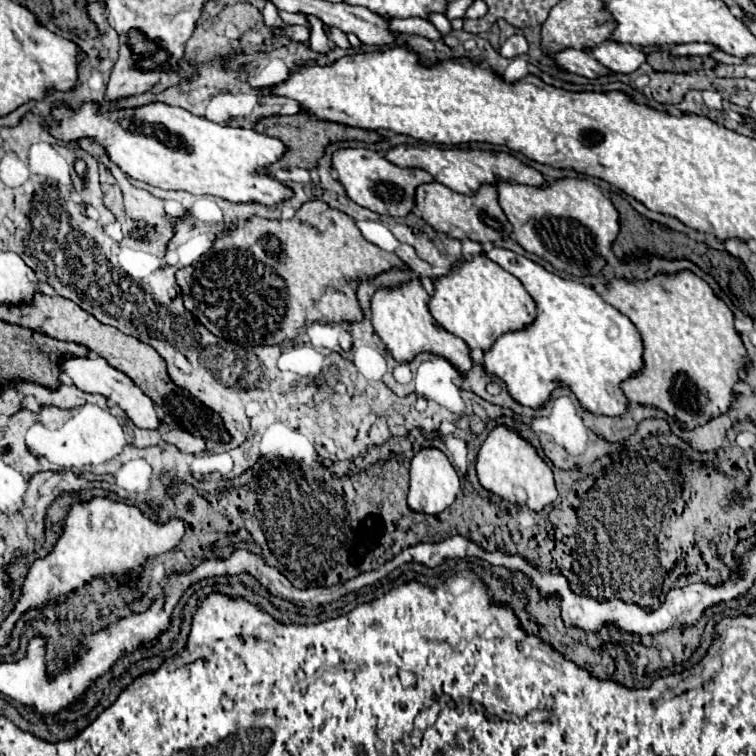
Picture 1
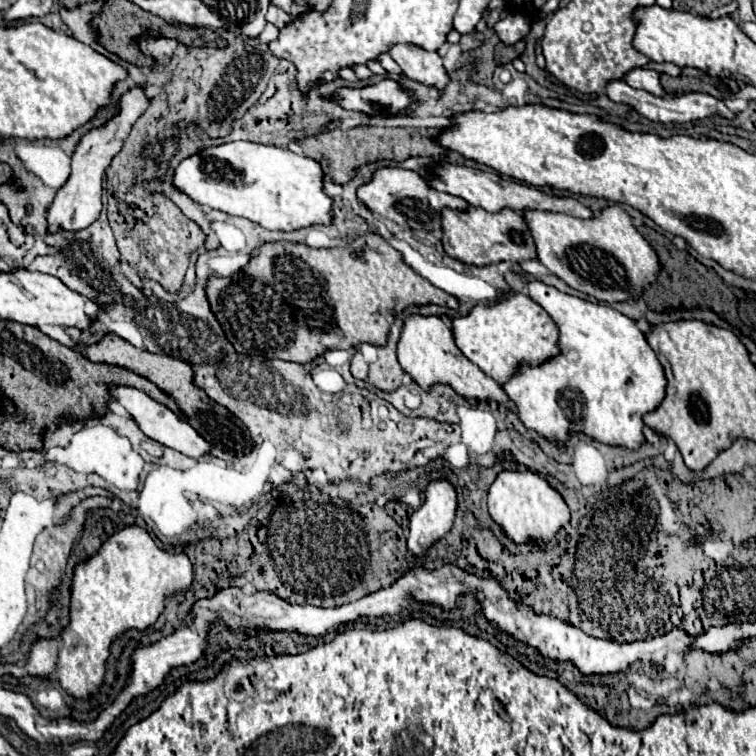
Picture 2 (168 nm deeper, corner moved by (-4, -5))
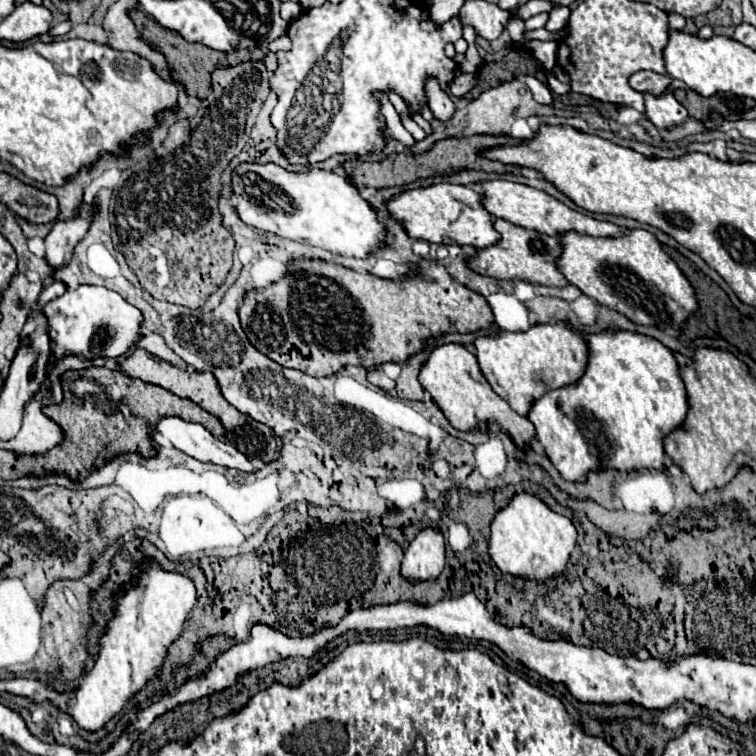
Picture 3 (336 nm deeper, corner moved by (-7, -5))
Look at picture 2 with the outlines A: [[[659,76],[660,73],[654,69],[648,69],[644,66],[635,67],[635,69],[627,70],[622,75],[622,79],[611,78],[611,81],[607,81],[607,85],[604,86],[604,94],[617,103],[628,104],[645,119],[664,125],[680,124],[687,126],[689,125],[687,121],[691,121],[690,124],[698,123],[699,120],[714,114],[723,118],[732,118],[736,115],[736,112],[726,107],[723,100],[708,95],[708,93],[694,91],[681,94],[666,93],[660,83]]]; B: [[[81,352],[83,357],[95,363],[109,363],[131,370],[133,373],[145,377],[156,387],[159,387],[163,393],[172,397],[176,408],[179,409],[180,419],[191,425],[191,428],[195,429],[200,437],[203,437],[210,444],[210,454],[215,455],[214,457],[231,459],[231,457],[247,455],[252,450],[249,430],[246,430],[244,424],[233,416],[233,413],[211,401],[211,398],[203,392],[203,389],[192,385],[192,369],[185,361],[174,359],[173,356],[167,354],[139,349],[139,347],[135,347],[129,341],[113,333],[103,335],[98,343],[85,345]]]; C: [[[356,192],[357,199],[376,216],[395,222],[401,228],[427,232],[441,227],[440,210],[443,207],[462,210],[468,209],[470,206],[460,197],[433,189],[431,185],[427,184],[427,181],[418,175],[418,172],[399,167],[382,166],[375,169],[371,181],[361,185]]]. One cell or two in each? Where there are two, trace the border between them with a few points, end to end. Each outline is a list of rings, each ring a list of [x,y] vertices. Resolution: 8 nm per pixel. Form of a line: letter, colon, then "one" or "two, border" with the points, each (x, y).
A: two, border (622, 79), (630, 86), (644, 88), (656, 95), (665, 93)
B: one
C: one

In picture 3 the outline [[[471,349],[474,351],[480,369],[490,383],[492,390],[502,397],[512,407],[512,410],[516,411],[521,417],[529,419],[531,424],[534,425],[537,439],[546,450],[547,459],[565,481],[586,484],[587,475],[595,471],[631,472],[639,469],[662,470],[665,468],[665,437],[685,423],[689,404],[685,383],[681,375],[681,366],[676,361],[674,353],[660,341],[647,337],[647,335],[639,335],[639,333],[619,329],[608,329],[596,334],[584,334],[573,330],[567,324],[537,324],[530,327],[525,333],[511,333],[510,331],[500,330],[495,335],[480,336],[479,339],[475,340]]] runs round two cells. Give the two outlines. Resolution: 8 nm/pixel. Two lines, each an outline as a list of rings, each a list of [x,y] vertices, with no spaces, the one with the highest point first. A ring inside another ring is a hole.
[[[537,324],[525,333],[511,333],[500,330],[497,334],[480,336],[476,339],[472,351],[478,360],[480,369],[497,395],[512,407],[521,417],[528,417],[532,405],[544,394],[561,387],[575,385],[586,372],[588,366],[589,345],[579,331],[567,324]]]
[[[608,329],[596,334],[581,333],[581,336],[589,345],[586,372],[575,385],[568,385],[567,387],[561,387],[561,389],[552,390],[540,397],[540,399],[532,405],[532,409],[530,409],[527,417],[531,424],[534,425],[538,441],[540,441],[542,447],[546,450],[545,454],[547,459],[554,465],[554,468],[558,470],[558,473],[562,475],[565,481],[578,484],[586,484],[587,475],[595,471],[615,470],[619,472],[631,472],[639,469],[664,469],[665,437],[673,433],[675,429],[682,427],[689,410],[687,391],[681,375],[681,366],[678,364],[678,361],[676,361],[674,353],[663,345],[663,343],[660,343],[660,341],[652,339],[652,337],[647,337],[647,335],[639,335],[639,333],[631,331]]]

